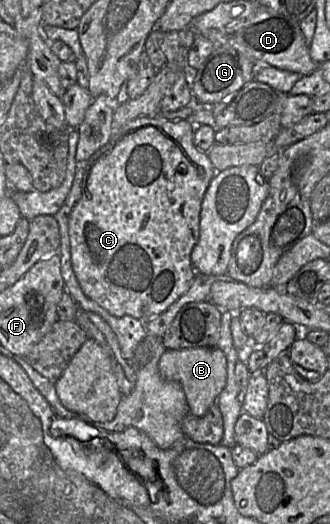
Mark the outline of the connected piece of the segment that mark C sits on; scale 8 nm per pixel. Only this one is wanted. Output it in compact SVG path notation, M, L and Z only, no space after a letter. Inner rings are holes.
M157 114L140 117L130 121L121 128L113 139L99 149L85 163L79 164L77 169L84 173L82 196L74 206L69 217L69 238L71 262L76 278L84 294L116 317L133 316L142 322L161 315L191 287L196 271L191 262L191 252L200 236L201 204L205 192L215 176L216 171L206 152L199 150L194 144L193 126L187 120L168 120Z

